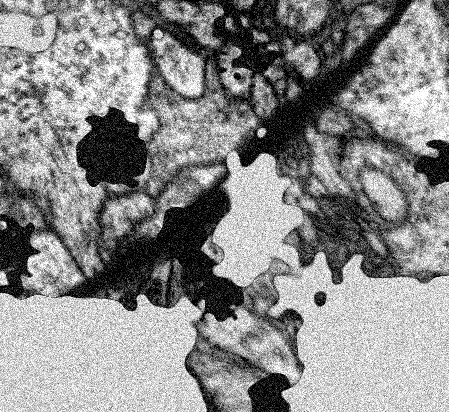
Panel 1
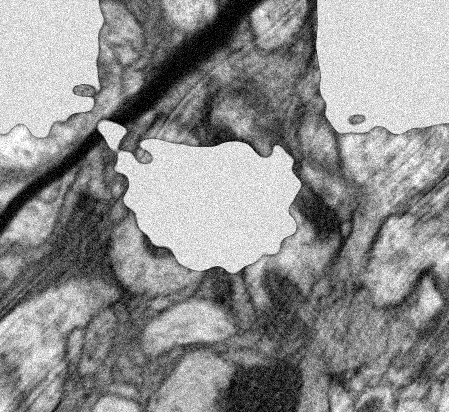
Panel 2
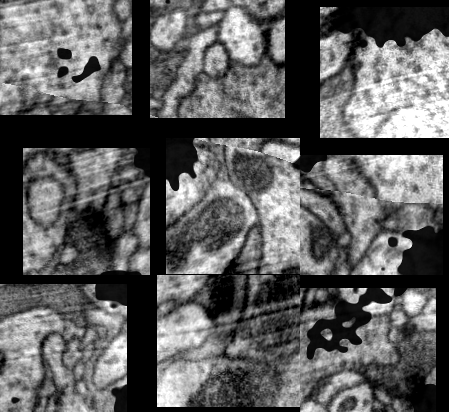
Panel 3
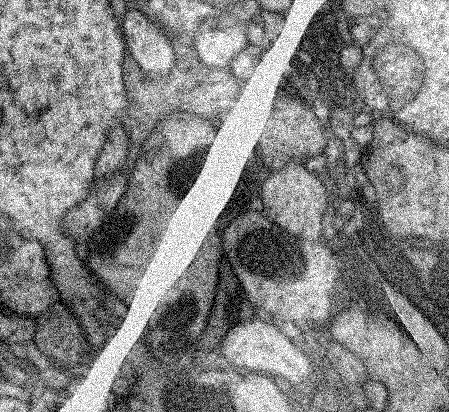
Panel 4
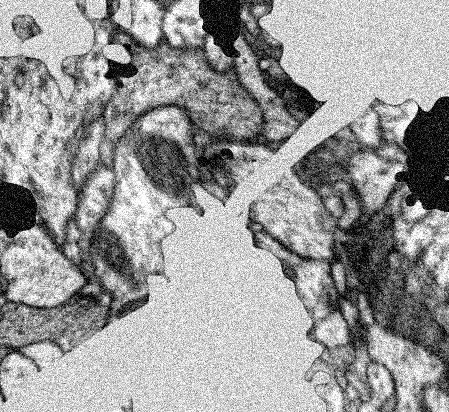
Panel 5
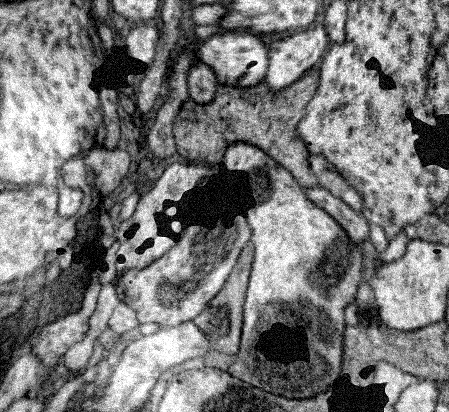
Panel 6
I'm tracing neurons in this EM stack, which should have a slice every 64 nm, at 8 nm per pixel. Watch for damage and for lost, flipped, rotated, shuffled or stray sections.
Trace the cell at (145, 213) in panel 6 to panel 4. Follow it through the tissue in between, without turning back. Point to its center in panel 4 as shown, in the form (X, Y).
(294, 195)

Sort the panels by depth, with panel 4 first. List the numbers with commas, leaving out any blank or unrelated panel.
4, 2, 1, 3, 5, 6

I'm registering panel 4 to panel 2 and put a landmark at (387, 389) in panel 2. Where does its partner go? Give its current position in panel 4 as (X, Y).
(37, 390)

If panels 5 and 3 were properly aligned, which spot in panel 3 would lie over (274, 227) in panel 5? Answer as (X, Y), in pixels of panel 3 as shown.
(181, 208)

